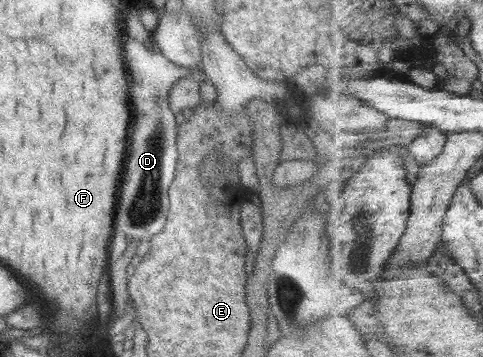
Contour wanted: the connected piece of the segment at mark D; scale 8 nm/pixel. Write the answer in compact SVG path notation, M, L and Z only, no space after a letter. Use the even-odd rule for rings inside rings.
M123 34L123 62L125 62L125 71L127 72L127 80L129 82L129 103L131 104L131 112L133 112L133 128L131 128L131 132L129 132L129 148L127 148L127 162L125 162L125 164L127 164L127 170L125 170L127 180L125 180L125 186L121 186L119 204L117 204L117 210L115 210L115 228L113 229L117 232L121 232L128 240L143 240L143 236L153 236L153 234L157 234L166 222L166 215L168 212L168 189L174 178L176 160L178 157L177 148L175 146L175 128L178 128L178 125L177 122L175 122L175 113L169 109L169 99L167 99L169 95L167 94L169 94L171 86L175 84L175 80L179 80L179 78L199 77L199 81L205 82L206 77L204 73L203 76L201 76L201 74L198 74L193 69L173 64L173 62L167 60L167 58L161 55L157 50L154 52L152 49L144 46L143 43L125 34Z

